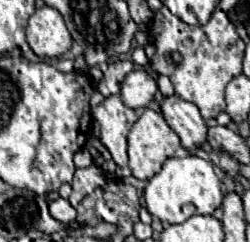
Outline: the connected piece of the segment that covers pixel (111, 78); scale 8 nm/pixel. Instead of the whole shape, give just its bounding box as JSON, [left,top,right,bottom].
[98,60,134,96]

